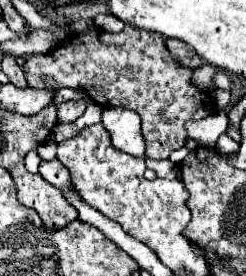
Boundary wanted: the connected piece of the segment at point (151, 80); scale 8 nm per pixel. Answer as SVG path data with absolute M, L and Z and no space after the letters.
M126 25L120 33L108 33L104 29L88 29L84 33L72 33L68 41L60 43L54 51L46 55L32 55L28 63L24 65L24 73L28 79L28 87L34 87L34 89L58 89L42 81L42 75L50 75L60 87L86 91L90 99L102 107L134 109L142 117L142 135L146 141L146 155L152 159L168 159L168 155L174 149L180 149L184 141L188 139L184 131L184 123L188 119L196 119L196 121L204 119L206 115L212 115L214 111L212 97L200 91L190 81L190 71L172 59L164 37L158 33L134 29L130 25Z

